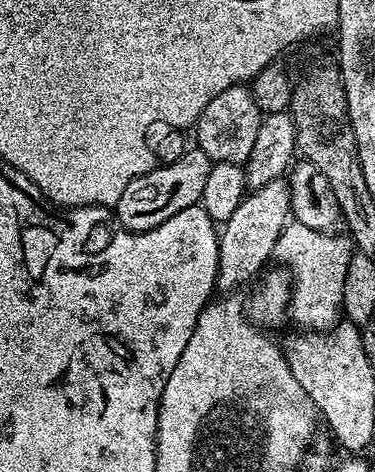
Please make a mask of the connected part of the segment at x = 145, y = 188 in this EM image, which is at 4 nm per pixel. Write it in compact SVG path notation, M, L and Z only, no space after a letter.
M197 148L187 149L174 163L155 165L154 169L141 174L132 180L132 184L128 184L128 188L124 188L124 196L120 196L116 207L118 223L125 230L139 234L145 230L157 230L164 220L176 216L176 212L199 205L211 165L210 157Z

